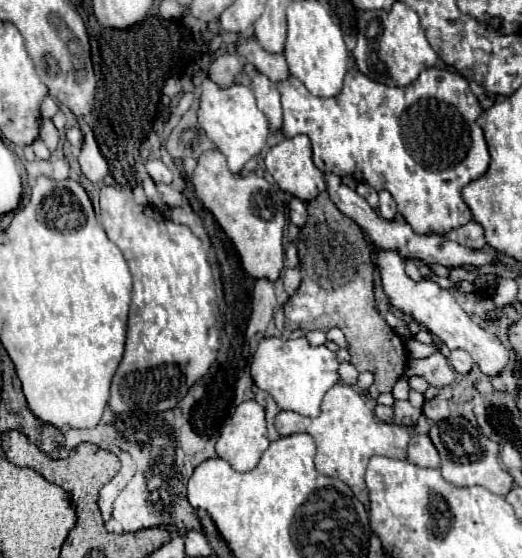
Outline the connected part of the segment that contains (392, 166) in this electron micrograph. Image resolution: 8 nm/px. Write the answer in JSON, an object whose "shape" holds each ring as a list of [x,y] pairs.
{"shape":[[[434,66],[422,72],[412,84],[400,88],[380,84],[364,76],[358,68],[350,68],[344,76],[342,92],[332,98],[310,94],[294,76],[276,82],[276,88],[282,96],[284,136],[308,136],[312,144],[312,160],[322,172],[352,176],[358,183],[364,182],[374,190],[388,190],[398,204],[398,212],[416,234],[442,234],[472,220],[472,212],[462,200],[462,188],[488,170],[490,154],[484,132],[476,124],[482,106],[464,76]]]}

